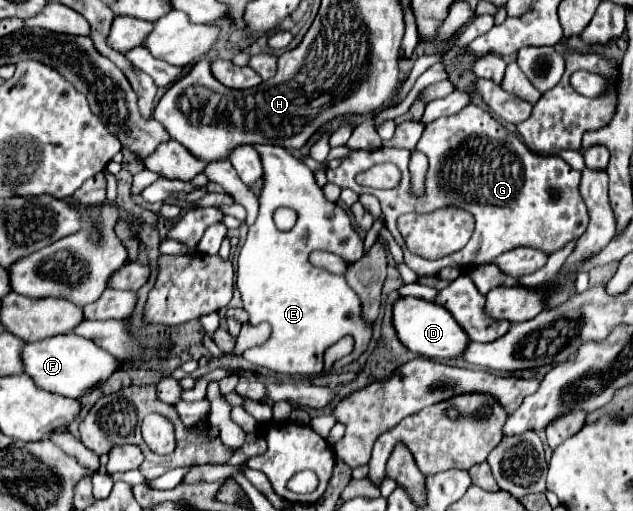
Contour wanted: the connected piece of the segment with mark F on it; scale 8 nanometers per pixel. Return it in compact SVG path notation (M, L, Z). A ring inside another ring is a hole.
M72 332L26 344L22 360L26 366L26 374L32 376L32 380L40 388L68 398L82 398L90 394L100 384L104 384L114 372L120 370L120 362L112 354L96 346L96 342Z

